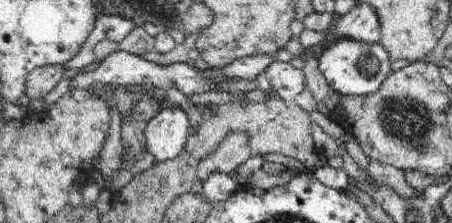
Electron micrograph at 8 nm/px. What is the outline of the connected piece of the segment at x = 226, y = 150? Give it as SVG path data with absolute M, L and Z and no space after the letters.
M231 131L219 144L215 152L205 157L207 163L197 163L197 178L205 181L212 172L233 174L241 163L252 157L249 134Z

